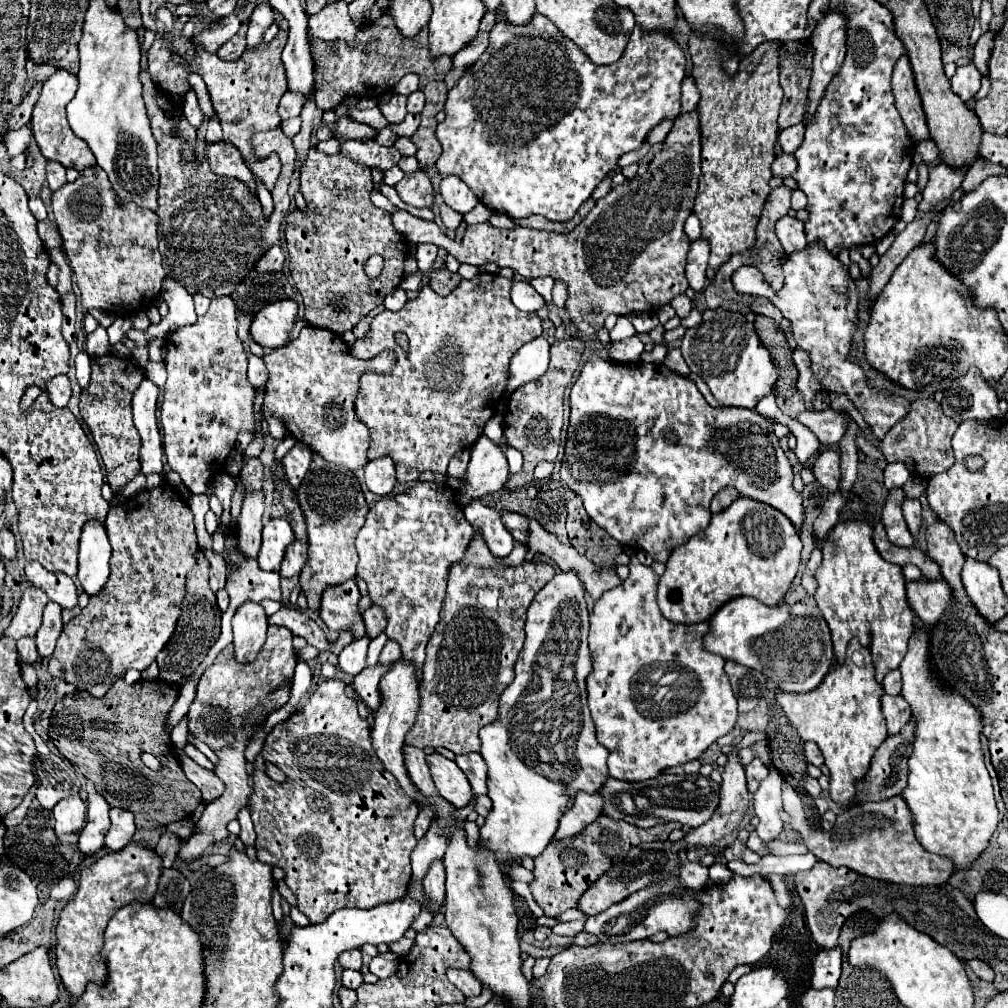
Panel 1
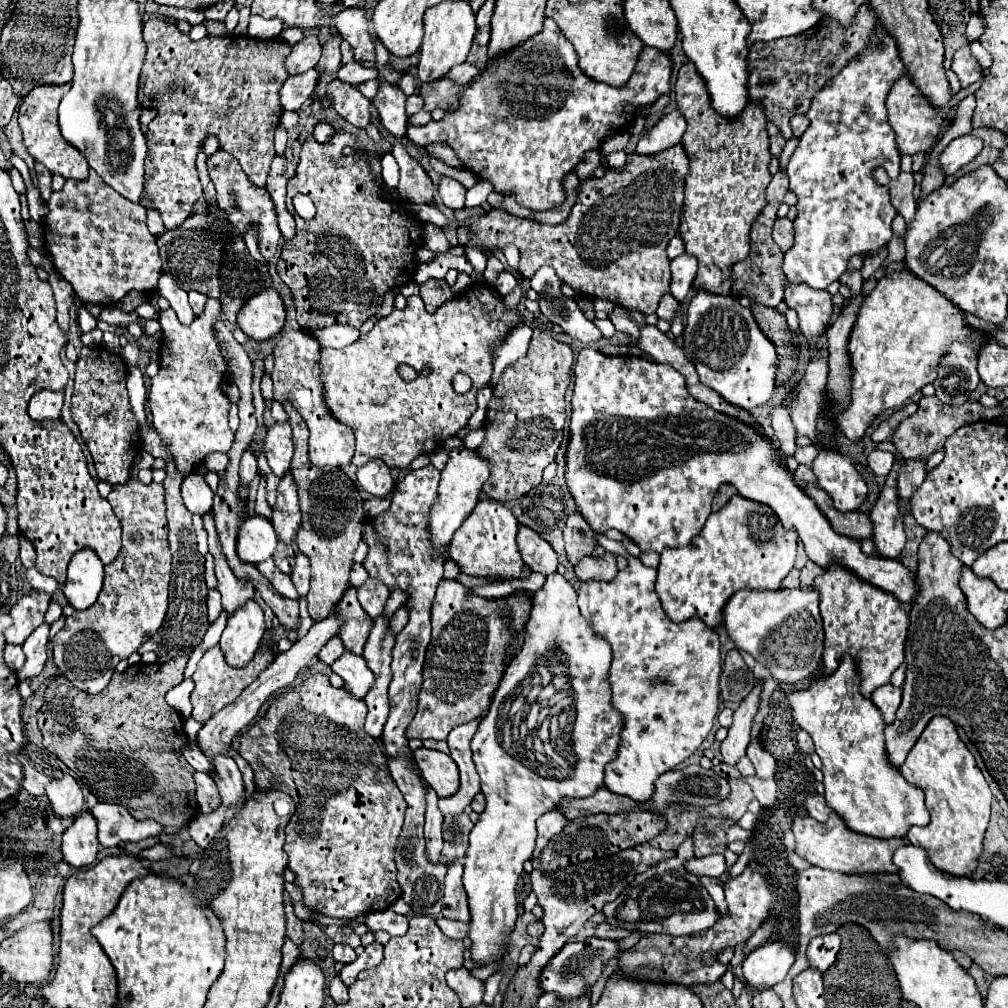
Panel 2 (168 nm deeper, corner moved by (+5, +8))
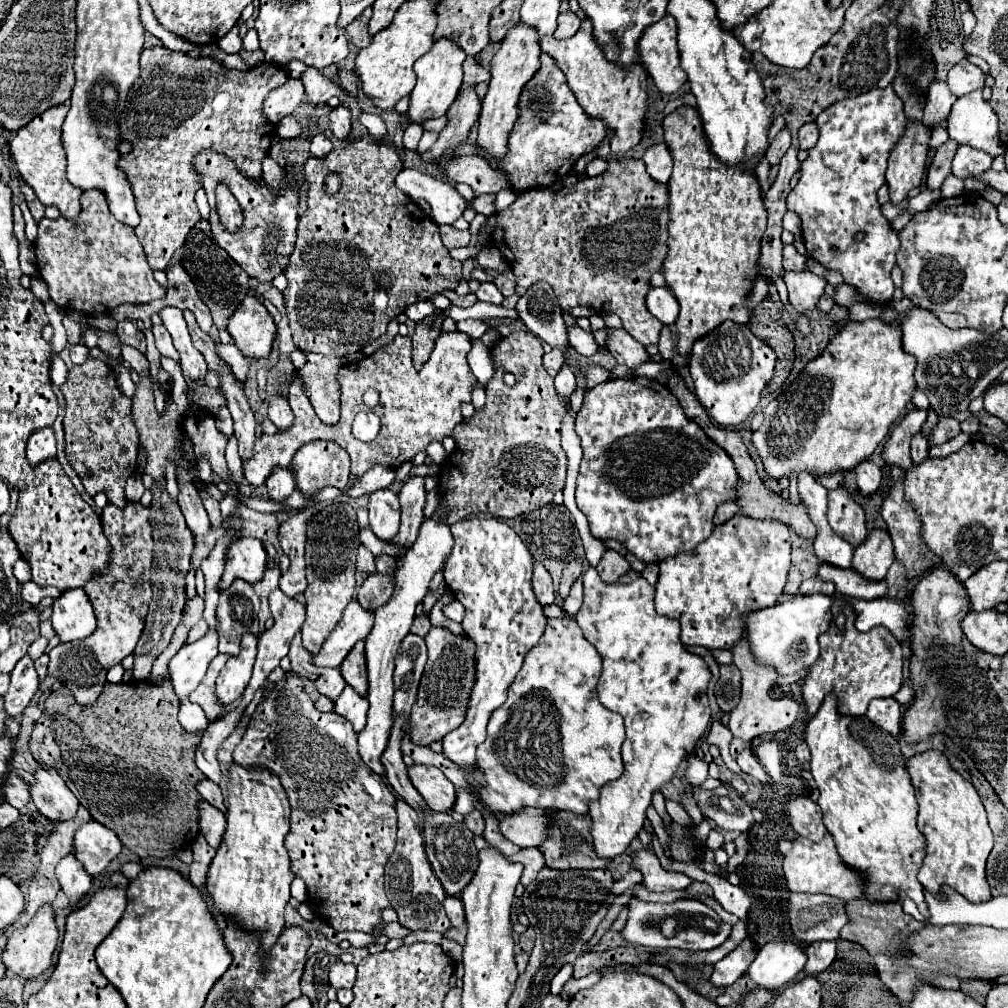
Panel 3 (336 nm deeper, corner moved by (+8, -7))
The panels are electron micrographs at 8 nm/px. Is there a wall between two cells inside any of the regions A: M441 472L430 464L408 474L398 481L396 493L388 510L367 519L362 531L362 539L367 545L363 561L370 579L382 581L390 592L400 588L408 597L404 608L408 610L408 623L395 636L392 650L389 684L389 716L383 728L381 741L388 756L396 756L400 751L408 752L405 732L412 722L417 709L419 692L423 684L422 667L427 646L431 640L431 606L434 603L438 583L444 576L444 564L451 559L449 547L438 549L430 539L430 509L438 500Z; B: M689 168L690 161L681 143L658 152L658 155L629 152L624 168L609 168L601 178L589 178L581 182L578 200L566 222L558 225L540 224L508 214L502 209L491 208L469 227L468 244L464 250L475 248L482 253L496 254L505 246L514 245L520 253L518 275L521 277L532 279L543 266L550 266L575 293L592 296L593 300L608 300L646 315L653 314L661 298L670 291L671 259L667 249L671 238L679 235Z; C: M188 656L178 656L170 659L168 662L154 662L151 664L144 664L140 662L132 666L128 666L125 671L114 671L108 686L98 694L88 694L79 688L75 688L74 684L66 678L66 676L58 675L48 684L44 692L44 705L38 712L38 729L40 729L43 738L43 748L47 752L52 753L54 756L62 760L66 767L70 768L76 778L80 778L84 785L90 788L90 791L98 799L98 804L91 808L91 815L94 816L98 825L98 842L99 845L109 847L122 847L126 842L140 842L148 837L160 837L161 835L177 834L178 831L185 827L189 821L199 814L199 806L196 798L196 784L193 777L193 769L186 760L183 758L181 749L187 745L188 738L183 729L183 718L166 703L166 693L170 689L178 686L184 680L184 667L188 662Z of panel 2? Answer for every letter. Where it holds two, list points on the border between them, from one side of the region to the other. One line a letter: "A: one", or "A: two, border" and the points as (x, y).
A: one
B: one
C: two, border (99, 802), (119, 803), (139, 820), (154, 819), (164, 828), (164, 833)

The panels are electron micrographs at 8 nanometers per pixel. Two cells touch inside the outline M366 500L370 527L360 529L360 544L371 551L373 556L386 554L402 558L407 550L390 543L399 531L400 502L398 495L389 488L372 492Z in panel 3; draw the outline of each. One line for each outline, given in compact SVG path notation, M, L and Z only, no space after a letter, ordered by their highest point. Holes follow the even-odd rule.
M389 488L372 492L366 500L371 531L381 542L391 542L399 531L400 502Z
M363 527L360 529L360 544L371 551L373 556L386 554L394 558L402 558L406 555L407 550L399 545L394 545L390 542L381 542L377 536L374 535L370 527Z

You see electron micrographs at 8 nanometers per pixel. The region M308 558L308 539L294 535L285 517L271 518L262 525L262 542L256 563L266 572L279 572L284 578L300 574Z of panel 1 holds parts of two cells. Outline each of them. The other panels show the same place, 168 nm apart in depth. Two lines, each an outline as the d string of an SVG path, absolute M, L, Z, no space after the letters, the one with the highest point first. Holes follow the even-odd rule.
M285 517L271 518L262 525L262 542L256 556L259 568L266 572L279 571L284 552L294 538L292 524Z
M294 538L291 544L288 544L284 552L283 561L281 561L279 574L284 578L291 578L300 574L308 558L308 539Z

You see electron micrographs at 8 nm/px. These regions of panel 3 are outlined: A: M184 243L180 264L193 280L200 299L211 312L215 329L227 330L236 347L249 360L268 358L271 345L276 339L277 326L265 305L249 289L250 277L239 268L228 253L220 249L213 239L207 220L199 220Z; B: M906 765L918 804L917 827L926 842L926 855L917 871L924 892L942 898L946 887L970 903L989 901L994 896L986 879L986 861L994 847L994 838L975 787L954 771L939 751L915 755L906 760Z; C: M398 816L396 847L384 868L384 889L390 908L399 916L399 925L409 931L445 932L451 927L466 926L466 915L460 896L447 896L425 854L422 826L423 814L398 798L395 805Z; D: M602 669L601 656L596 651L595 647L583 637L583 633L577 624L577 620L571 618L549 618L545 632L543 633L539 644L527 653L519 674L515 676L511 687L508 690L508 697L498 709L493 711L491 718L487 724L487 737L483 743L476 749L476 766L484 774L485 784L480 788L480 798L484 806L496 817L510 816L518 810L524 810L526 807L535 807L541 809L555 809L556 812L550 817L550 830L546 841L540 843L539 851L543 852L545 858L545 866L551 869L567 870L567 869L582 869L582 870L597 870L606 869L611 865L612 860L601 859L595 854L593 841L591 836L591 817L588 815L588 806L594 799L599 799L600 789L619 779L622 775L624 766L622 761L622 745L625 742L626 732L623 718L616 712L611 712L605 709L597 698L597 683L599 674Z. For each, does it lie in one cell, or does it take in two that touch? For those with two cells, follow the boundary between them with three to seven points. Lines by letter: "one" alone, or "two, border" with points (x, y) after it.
A: two, border (251, 293), (239, 303), (230, 315), (225, 327), (226, 329)
B: one
C: two, border (448, 896), (442, 904), (444, 913), (451, 926)
D: two, border (556, 810), (565, 809), (577, 814), (587, 814)

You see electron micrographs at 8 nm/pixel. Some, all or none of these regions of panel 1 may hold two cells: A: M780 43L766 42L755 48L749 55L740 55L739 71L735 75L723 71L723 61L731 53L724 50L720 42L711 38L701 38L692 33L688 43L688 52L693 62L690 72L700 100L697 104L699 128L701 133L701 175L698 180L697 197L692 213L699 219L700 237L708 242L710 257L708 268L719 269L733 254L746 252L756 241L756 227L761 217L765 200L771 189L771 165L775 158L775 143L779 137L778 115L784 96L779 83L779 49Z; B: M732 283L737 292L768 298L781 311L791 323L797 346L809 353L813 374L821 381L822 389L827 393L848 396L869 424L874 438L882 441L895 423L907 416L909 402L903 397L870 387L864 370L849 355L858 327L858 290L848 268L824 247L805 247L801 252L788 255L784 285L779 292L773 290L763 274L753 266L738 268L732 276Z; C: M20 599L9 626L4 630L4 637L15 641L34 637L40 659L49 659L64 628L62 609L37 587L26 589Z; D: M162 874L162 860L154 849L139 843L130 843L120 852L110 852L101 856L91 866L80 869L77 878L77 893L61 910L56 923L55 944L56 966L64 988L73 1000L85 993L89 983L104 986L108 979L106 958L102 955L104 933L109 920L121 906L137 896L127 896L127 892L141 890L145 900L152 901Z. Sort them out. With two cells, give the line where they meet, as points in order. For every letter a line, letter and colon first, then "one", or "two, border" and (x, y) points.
A: one
B: one
C: two, border (49, 601), (43, 608), (41, 623), (34, 636)
D: one

